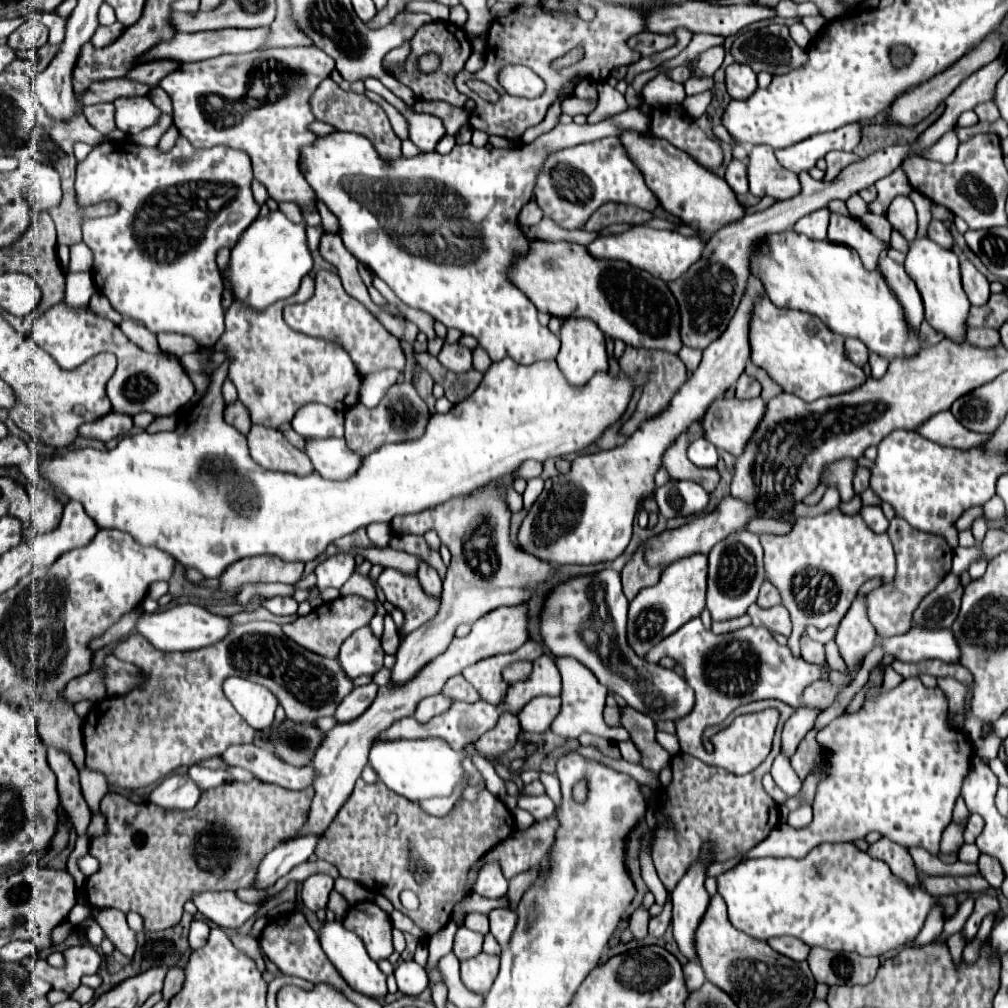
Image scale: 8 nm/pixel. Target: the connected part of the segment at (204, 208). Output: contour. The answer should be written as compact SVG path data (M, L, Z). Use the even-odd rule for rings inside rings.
M179 138L175 142L175 146L169 152L161 152L159 148L143 148L137 146L135 142L101 142L99 146L93 148L93 152L83 160L77 162L77 180L75 180L75 196L77 196L77 204L81 208L99 204L103 200L115 200L119 204L119 212L115 216L107 216L107 218L83 218L83 242L91 248L93 252L93 282L97 286L97 290L101 294L105 294L111 302L111 306L123 316L123 318L133 318L141 324L145 324L151 332L177 332L177 334L187 334L191 338L195 338L201 346L211 348L215 346L215 342L219 340L219 336L225 330L225 322L223 322L223 306L221 306L221 296L223 296L223 280L215 262L217 250L223 246L235 246L237 238L243 234L243 230L257 218L259 214L259 204L253 200L253 192L251 192L251 180L253 180L253 172L251 172L251 160L245 152L241 150L233 150L227 146L213 146L207 150L195 150L187 138ZM179 156L191 156L189 162L185 166L179 166L175 160Z

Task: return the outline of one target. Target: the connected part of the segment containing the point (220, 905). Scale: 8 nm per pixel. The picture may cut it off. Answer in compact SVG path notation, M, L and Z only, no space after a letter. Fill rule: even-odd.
M201 892L193 896L193 904L205 918L231 930L243 926L261 908L261 904L241 902L235 892Z

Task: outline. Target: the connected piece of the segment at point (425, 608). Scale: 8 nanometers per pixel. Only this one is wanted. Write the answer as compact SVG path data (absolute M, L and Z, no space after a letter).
M385 568L383 574L377 578L377 582L383 588L387 600L397 608L401 608L405 614L405 626L401 630L401 636L417 630L437 614L439 600L429 598L421 590L417 576L403 574L395 568Z

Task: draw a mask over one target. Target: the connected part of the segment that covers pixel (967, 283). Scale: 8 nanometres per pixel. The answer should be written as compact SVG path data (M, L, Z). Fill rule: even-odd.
M961 262L963 290L973 306L983 306L989 300L989 280L969 262Z

